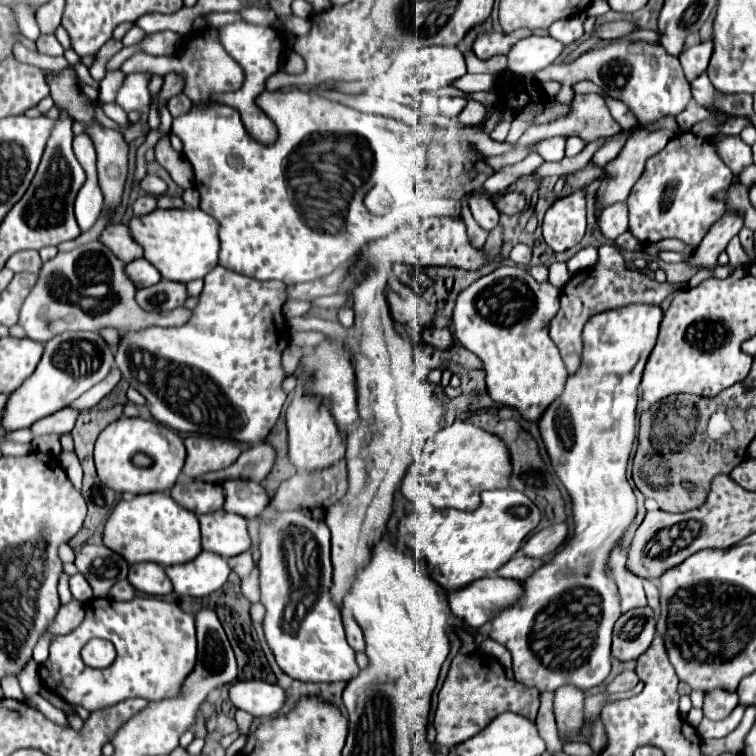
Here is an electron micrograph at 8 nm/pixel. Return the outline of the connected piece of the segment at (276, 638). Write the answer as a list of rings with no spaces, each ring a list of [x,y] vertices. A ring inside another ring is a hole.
[[[268,504],[260,516],[260,602],[266,606],[264,634],[282,672],[302,682],[350,682],[360,672],[354,650],[348,646],[338,604],[330,600],[332,564],[330,564],[330,530],[296,510],[276,510]]]

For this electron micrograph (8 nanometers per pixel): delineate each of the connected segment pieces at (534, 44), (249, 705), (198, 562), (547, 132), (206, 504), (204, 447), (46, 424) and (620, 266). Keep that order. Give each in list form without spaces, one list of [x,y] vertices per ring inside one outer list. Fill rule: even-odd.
[[[530,36],[520,40],[508,54],[508,70],[526,76],[550,66],[564,50],[564,44],[552,36]]]
[[[262,680],[234,682],[228,690],[228,696],[236,708],[252,716],[272,716],[284,704],[284,690]]]
[[[200,552],[190,564],[168,566],[166,576],[174,584],[174,592],[202,598],[218,590],[230,574],[228,562],[214,552]]]
[[[576,94],[570,106],[572,106],[572,114],[570,114],[570,116],[558,118],[558,120],[554,120],[554,122],[550,122],[550,124],[530,126],[530,128],[520,136],[520,140],[516,142],[514,150],[510,150],[510,152],[506,152],[506,154],[500,154],[500,156],[486,156],[484,162],[486,162],[494,172],[498,172],[498,170],[502,170],[502,168],[506,168],[506,166],[512,166],[512,164],[524,160],[524,158],[528,156],[530,148],[532,148],[534,144],[538,144],[540,140],[548,140],[548,138],[554,138],[554,136],[562,136],[562,138],[578,136],[578,138],[582,138],[586,144],[590,144],[590,142],[594,142],[594,140],[598,140],[598,138],[606,138],[606,136],[612,136],[612,134],[620,132],[620,124],[612,118],[612,114],[610,114],[610,110],[608,110],[608,106],[606,106],[606,102],[604,102],[602,96],[598,96],[598,94]]]
[[[178,480],[172,488],[172,498],[196,516],[216,512],[224,504],[224,490],[220,484],[202,480]]]
[[[192,434],[184,440],[188,456],[182,474],[188,478],[198,478],[212,470],[222,470],[240,456],[240,448],[222,438],[210,438],[202,434]]]
[[[72,406],[62,408],[62,410],[58,410],[58,412],[42,418],[42,420],[38,420],[36,424],[32,424],[32,432],[34,432],[34,436],[52,434],[52,432],[56,432],[56,434],[68,434],[68,432],[72,432],[78,414],[80,414],[80,410],[76,410]]]
[[[602,244],[600,246],[600,258],[598,262],[582,272],[576,272],[562,288],[560,292],[560,310],[558,314],[550,320],[548,326],[548,334],[554,340],[554,344],[560,350],[560,356],[568,368],[570,374],[574,374],[578,370],[578,364],[582,360],[582,328],[586,324],[586,320],[602,310],[612,310],[612,308],[620,308],[626,304],[660,304],[668,298],[668,294],[672,294],[676,290],[674,284],[660,284],[654,278],[638,272],[638,270],[630,270],[626,266],[626,260],[622,256],[622,252],[614,246],[614,244]]]

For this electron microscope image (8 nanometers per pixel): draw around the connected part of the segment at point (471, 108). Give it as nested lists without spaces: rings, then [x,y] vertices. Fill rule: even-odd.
[[[468,100],[468,102],[466,102],[466,108],[458,114],[458,122],[464,124],[464,126],[476,126],[476,124],[480,124],[480,120],[482,120],[484,116],[486,116],[484,104],[474,102],[474,100]]]

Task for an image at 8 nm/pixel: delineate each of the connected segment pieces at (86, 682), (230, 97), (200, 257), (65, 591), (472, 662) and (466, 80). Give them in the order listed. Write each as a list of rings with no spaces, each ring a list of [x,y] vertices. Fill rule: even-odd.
[[[136,596],[130,602],[94,598],[84,608],[84,622],[76,630],[52,640],[48,660],[40,664],[44,688],[58,694],[64,702],[90,712],[110,708],[128,698],[164,700],[178,696],[182,680],[186,680],[196,664],[196,626],[192,614],[152,596]],[[92,638],[110,640],[118,652],[116,660],[104,670],[84,666],[80,658],[82,646]]]
[[[234,22],[234,24],[226,24],[220,28],[220,42],[224,46],[224,50],[242,66],[244,70],[244,84],[240,90],[236,92],[228,92],[228,94],[216,94],[214,100],[220,104],[228,104],[234,106],[240,116],[242,122],[246,126],[246,130],[260,142],[270,144],[276,140],[276,126],[270,122],[270,118],[256,106],[256,98],[260,92],[264,92],[266,88],[266,80],[278,72],[280,66],[280,54],[282,54],[282,38],[280,32],[270,28],[270,26],[256,26],[256,24],[248,24],[248,22]]]
[[[156,208],[154,212],[130,218],[128,222],[130,236],[136,244],[142,246],[144,258],[160,270],[162,278],[174,282],[190,282],[196,278],[204,278],[218,262],[218,224],[212,216],[202,212],[200,208],[182,208],[182,210],[162,210]]]
[[[62,574],[62,578],[60,578],[58,582],[58,594],[60,597],[61,605],[67,604],[73,599],[68,581],[69,576]]]
[[[472,652],[466,656],[458,654],[452,660],[450,672],[438,694],[438,708],[434,716],[434,728],[438,732],[436,742],[440,746],[452,748],[476,736],[502,712],[516,712],[534,722],[538,708],[540,708],[540,692],[536,688],[530,690],[516,680],[508,680],[502,664],[494,656],[484,652],[480,654]]]
[[[466,74],[458,80],[452,82],[454,88],[458,88],[460,92],[480,92],[480,90],[492,90],[496,86],[496,78],[490,74]]]

